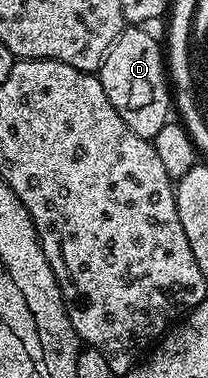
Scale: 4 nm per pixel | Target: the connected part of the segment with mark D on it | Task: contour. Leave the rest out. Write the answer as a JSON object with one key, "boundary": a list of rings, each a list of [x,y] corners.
{"boundary":[[[128,26],[121,32],[119,38],[110,46],[110,50],[106,54],[106,58],[100,64],[100,71],[98,73],[100,81],[102,82],[102,90],[106,90],[106,98],[110,98],[110,102],[114,106],[114,110],[118,110],[118,114],[122,118],[122,122],[126,122],[126,126],[130,126],[130,130],[134,130],[134,134],[138,134],[143,140],[152,140],[158,134],[158,130],[162,130],[162,126],[169,123],[170,116],[168,116],[168,108],[170,112],[170,80],[166,75],[166,59],[165,53],[162,51],[161,41],[155,40],[150,33],[144,32],[143,27],[140,26]]]}

